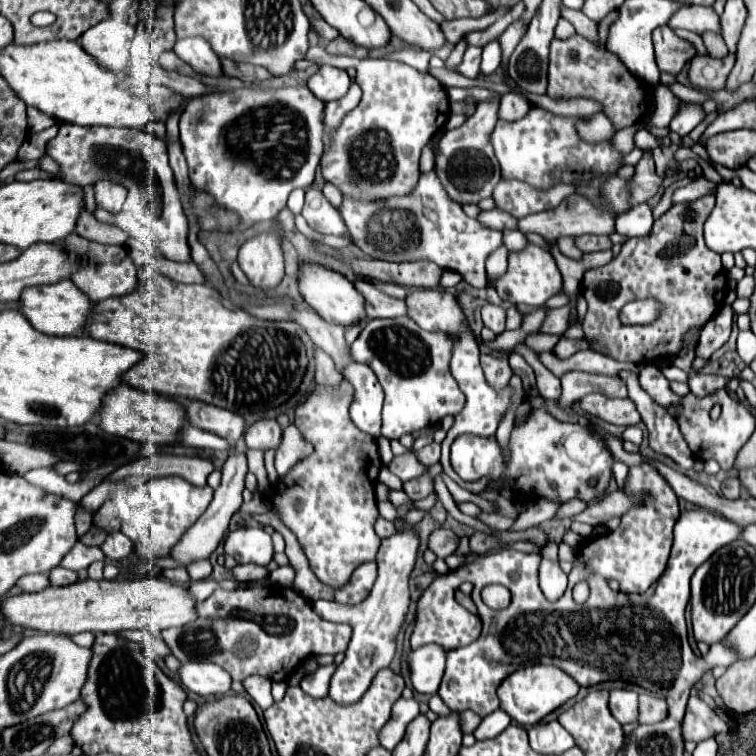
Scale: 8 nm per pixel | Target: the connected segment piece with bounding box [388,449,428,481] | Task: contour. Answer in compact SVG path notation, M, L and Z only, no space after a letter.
M414 449L408 451L408 453L404 453L404 455L394 457L388 467L390 467L390 471L392 471L394 475L398 475L402 481L410 481L410 479L416 479L416 477L428 473L428 467L418 461Z

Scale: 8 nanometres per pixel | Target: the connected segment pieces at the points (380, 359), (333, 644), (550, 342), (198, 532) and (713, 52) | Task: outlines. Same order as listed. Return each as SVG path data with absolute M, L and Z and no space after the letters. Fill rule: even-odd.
M410 317L366 321L366 327L350 347L350 355L354 361L366 363L376 373L384 389L384 437L398 439L404 433L432 427L446 415L456 415L464 407L466 399L448 369L450 353L452 343L446 335L420 329Z
M252 585L236 591L218 589L206 601L196 603L196 619L192 623L162 631L162 639L178 661L208 659L228 671L236 681L242 681L248 675L288 681L306 657L316 653L344 653L350 637L350 625L322 619L308 599L294 589L280 585Z
M545 333L530 335L524 343L535 352L552 351L559 340L559 336Z
M232 453L228 457L228 461L222 467L222 483L220 487L214 491L214 499L208 505L208 509L204 511L204 515L182 535L182 539L176 543L176 547L172 549L170 557L180 565L180 567L188 567L194 561L202 561L202 559L210 559L210 555L218 549L218 545L222 543L226 531L228 531L228 523L232 519L232 515L240 509L242 505L242 489L244 489L244 475L248 473L248 465L246 465L246 455L244 453Z
M704 33L702 35L704 39L704 45L706 45L706 51L710 57L716 57L716 59L724 59L724 55L728 55L728 49L724 45L724 39L716 33Z

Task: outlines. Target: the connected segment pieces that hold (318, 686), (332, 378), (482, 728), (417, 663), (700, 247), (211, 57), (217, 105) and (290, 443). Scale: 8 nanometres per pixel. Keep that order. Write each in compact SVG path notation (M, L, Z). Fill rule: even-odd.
M336 663L318 667L314 673L306 675L306 677L300 681L300 687L302 687L310 697L316 697L316 699L326 697L326 695L328 695L328 683L330 683L334 671L336 671Z
M316 351L316 383L338 387L342 383L342 375L336 371L332 359L324 351Z
M496 709L492 715L486 715L482 719L482 723L478 725L478 729L474 731L474 737L478 741L480 739L492 739L492 737L500 735L510 723L512 723L512 719L502 709Z
M426 645L412 651L408 657L412 687L418 693L434 695L444 675L444 663L446 663L446 653L438 645Z
M712 193L692 203L672 205L654 221L646 237L628 239L608 265L584 273L582 295L588 311L582 319L582 329L594 343L594 351L630 363L670 361L680 351L686 331L690 327L702 327L714 317L728 293L728 273L720 263L720 255L710 251L702 237L702 225L712 207ZM642 297L660 299L666 305L662 315L650 325L622 325L618 319L620 307Z
M184 37L174 43L172 49L182 61L186 61L192 69L204 75L220 75L220 59L214 55L210 43L204 37Z
M308 87L214 91L186 105L184 115L180 115L180 143L188 161L192 187L212 195L220 209L238 215L238 225L230 229L230 233L246 231L258 221L274 219L286 207L292 189L312 185L322 157L322 109L324 103L316 99Z
M288 425L284 429L284 437L282 437L282 447L276 449L276 471L280 477L284 477L288 473L288 469L292 469L300 459L308 457L314 452L312 444L306 441L300 431L296 429L296 425Z

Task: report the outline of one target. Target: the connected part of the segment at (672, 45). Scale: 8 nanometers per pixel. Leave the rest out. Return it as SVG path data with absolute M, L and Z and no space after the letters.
M668 25L658 27L652 35L652 41L658 69L668 71L672 75L676 75L698 53L690 41L676 37L676 33Z

